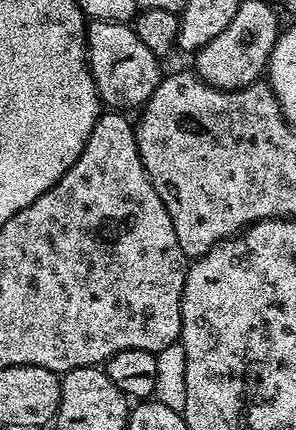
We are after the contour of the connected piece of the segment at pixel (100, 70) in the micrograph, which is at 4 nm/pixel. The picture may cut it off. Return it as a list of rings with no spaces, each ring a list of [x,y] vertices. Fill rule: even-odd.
[[[89,20],[85,30],[89,69],[101,103],[109,110],[140,109],[155,94],[163,69],[162,61],[139,38],[136,27],[119,20]]]

